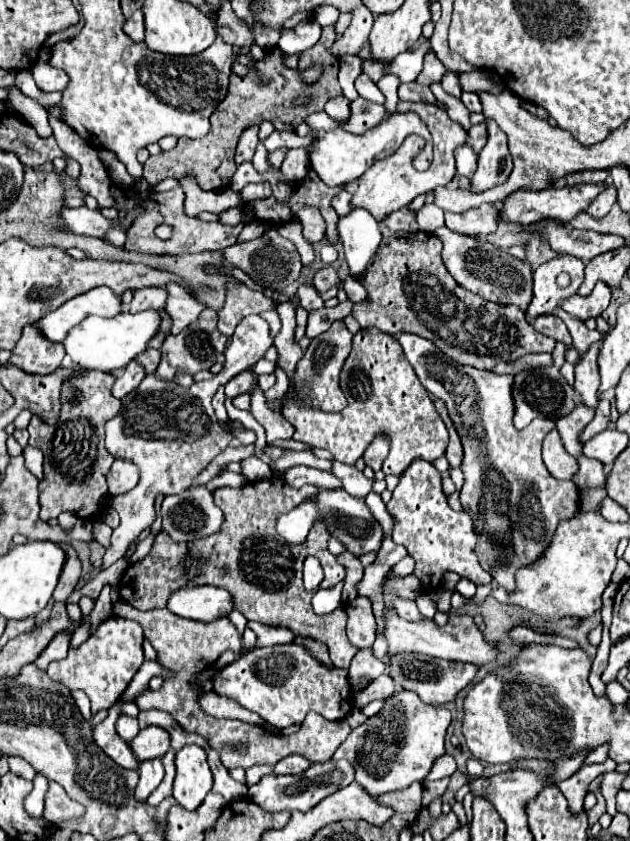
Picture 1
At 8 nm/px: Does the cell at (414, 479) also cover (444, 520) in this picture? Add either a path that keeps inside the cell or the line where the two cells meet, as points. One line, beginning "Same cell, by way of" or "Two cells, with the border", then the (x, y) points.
Same cell, by way of (425, 503)

